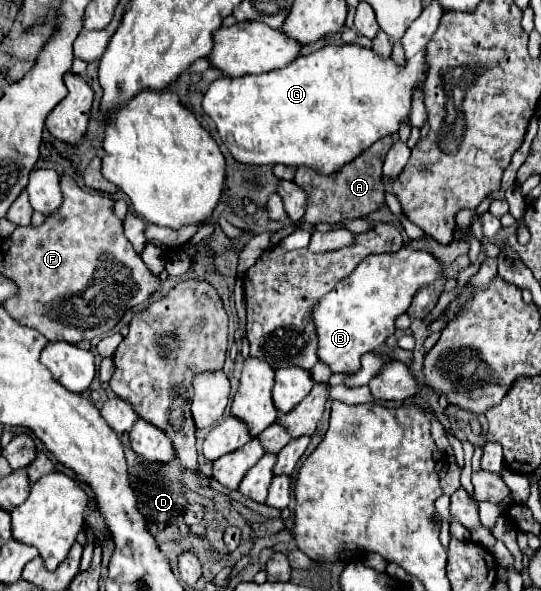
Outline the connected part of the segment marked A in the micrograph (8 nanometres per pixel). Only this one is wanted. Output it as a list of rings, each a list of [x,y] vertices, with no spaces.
[[[392,137],[378,139],[372,147],[362,151],[354,161],[344,165],[340,171],[332,175],[320,175],[310,167],[298,167],[296,183],[308,195],[308,209],[304,215],[306,223],[338,223],[344,219],[356,219],[372,213],[384,201],[382,187],[382,163],[386,159],[388,149],[392,147]]]

